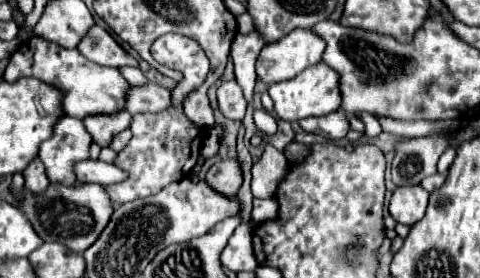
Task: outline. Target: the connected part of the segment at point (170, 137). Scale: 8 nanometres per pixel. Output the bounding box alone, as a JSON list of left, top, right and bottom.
[106,78,204,206]

